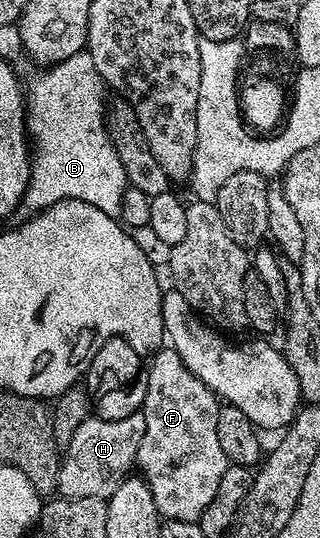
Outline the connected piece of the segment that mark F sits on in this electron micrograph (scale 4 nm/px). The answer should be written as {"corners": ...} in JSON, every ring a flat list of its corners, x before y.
{"corners":[[163,346,158,349,150,357,149,363,146,365,147,370,147,389,145,390,145,402,141,409,145,418,145,438,141,438,141,446,137,450,138,475,142,476,143,481,149,486,149,490,153,494,153,502,157,506,160,517,164,521,180,520,181,522,197,522,201,518,201,514,205,510,205,506,209,506,209,502,213,502,213,494,217,494,217,486,221,482,221,474,225,474,229,461,225,458,225,450,221,450,221,445,217,439,217,414,219,413,221,404,214,392,208,390,205,382,201,382,193,373,185,366,185,362,181,362,181,358,170,346]]}

